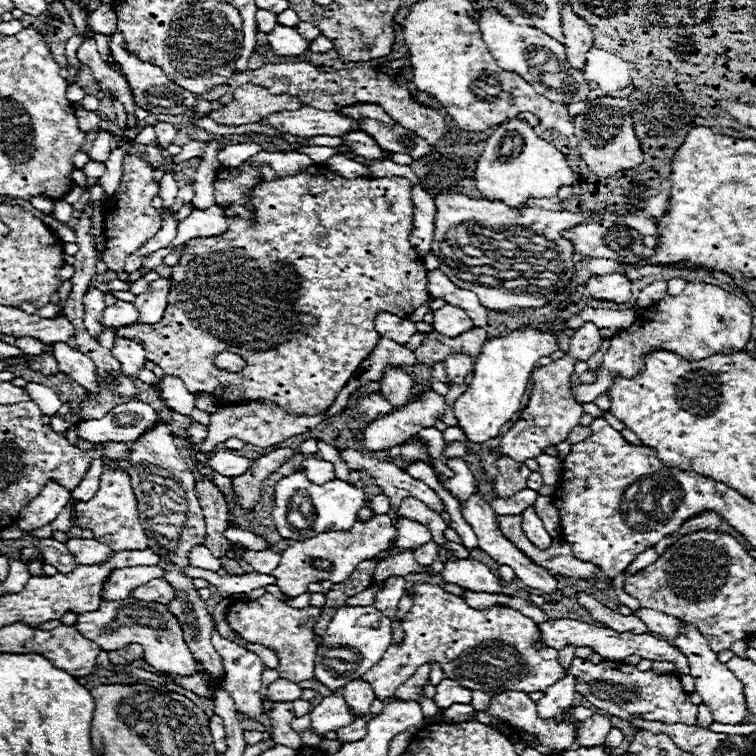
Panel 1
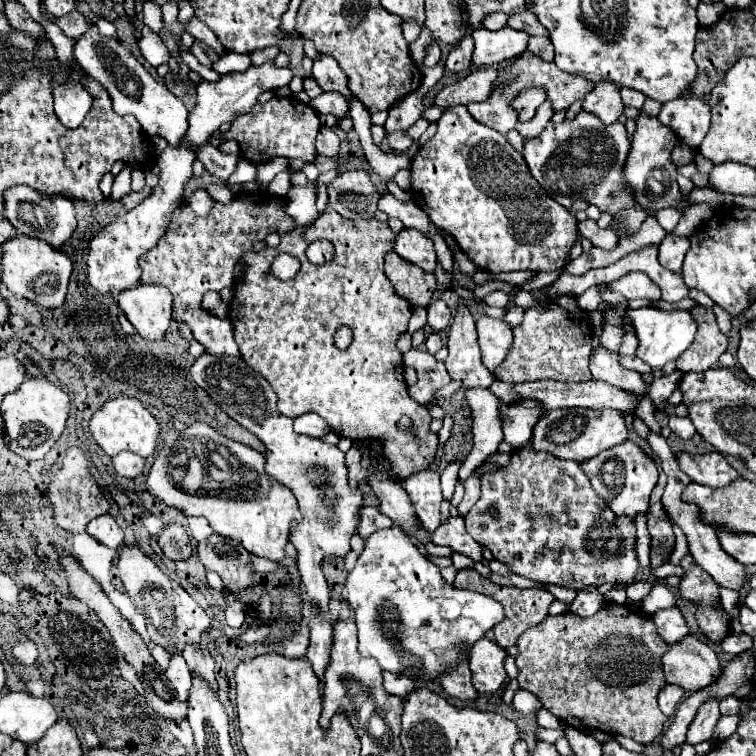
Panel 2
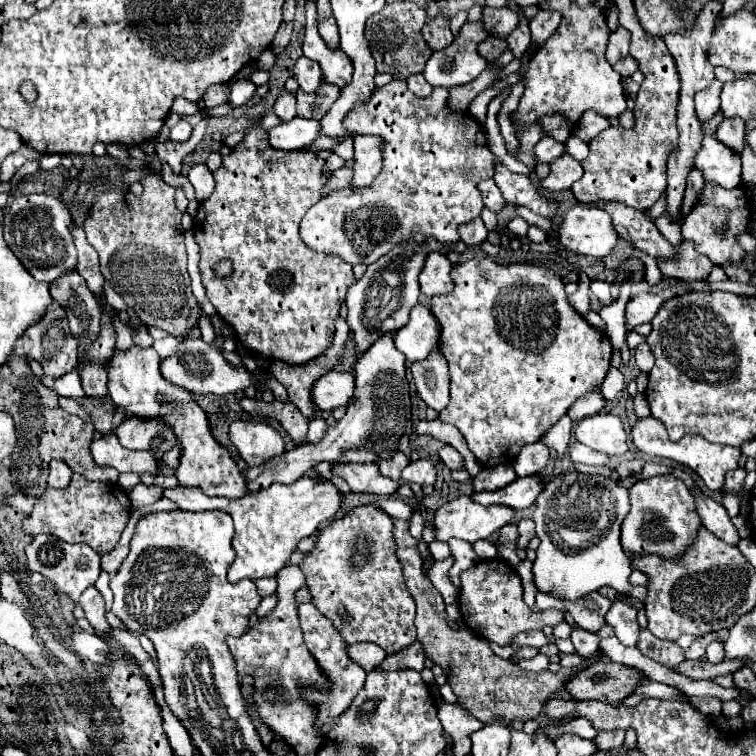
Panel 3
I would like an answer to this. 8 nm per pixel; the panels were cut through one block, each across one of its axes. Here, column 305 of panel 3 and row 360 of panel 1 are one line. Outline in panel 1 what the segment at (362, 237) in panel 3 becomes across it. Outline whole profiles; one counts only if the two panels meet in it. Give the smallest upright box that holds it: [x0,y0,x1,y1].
[216,352,244,372]

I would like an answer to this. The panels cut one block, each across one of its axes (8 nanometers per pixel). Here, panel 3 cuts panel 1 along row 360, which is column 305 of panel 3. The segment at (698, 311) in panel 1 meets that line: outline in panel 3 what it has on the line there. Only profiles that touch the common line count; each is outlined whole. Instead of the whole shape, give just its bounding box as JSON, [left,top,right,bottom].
[300,602,366,730]

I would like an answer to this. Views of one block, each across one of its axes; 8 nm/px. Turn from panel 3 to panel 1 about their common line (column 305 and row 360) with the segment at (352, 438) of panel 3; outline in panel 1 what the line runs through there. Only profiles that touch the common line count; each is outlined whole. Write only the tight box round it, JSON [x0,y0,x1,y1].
[444,354,474,384]

